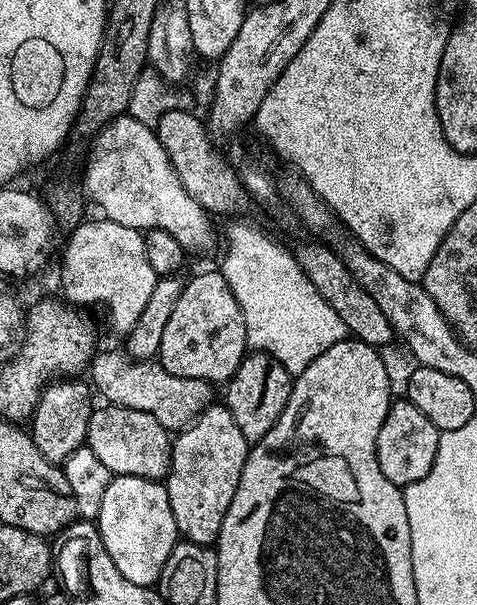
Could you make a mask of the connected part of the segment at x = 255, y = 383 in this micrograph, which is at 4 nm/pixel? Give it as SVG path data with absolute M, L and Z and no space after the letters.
M249 352L240 362L236 374L227 382L226 404L230 415L234 415L234 423L238 423L238 431L242 431L249 443L261 441L266 431L270 431L270 427L278 423L292 394L293 380L293 374L288 373L282 363L265 353Z

